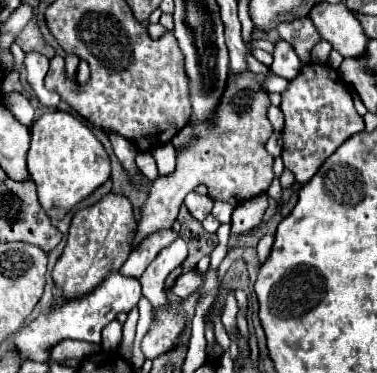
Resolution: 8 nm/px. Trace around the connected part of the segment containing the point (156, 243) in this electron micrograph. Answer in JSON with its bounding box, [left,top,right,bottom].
[119,228,179,276]

